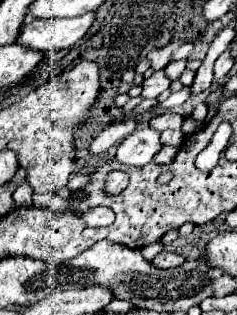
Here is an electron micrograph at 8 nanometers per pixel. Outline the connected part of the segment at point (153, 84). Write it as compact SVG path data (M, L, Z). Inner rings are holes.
M159 69L159 71L155 71L149 79L145 79L145 83L143 83L143 93L141 93L141 97L145 97L145 99L155 99L157 95L161 95L165 89L169 89L169 77L165 75L165 69Z

